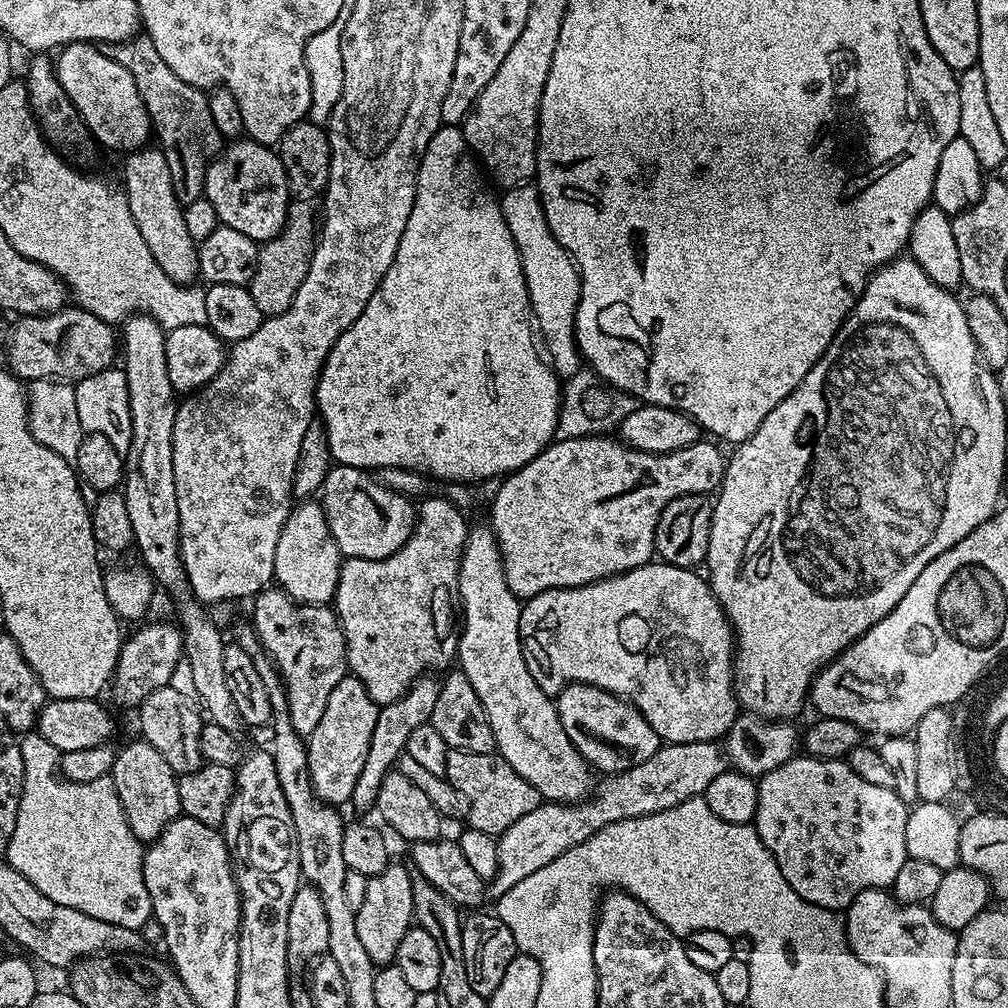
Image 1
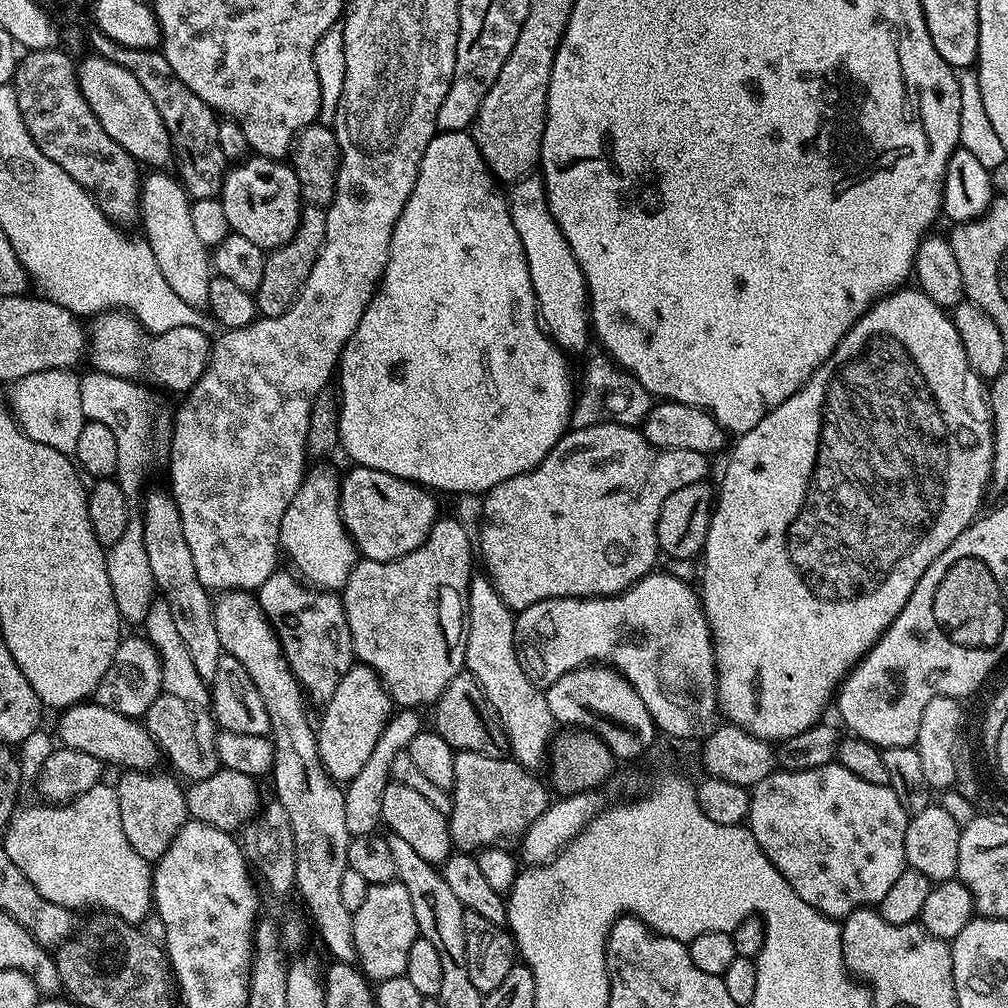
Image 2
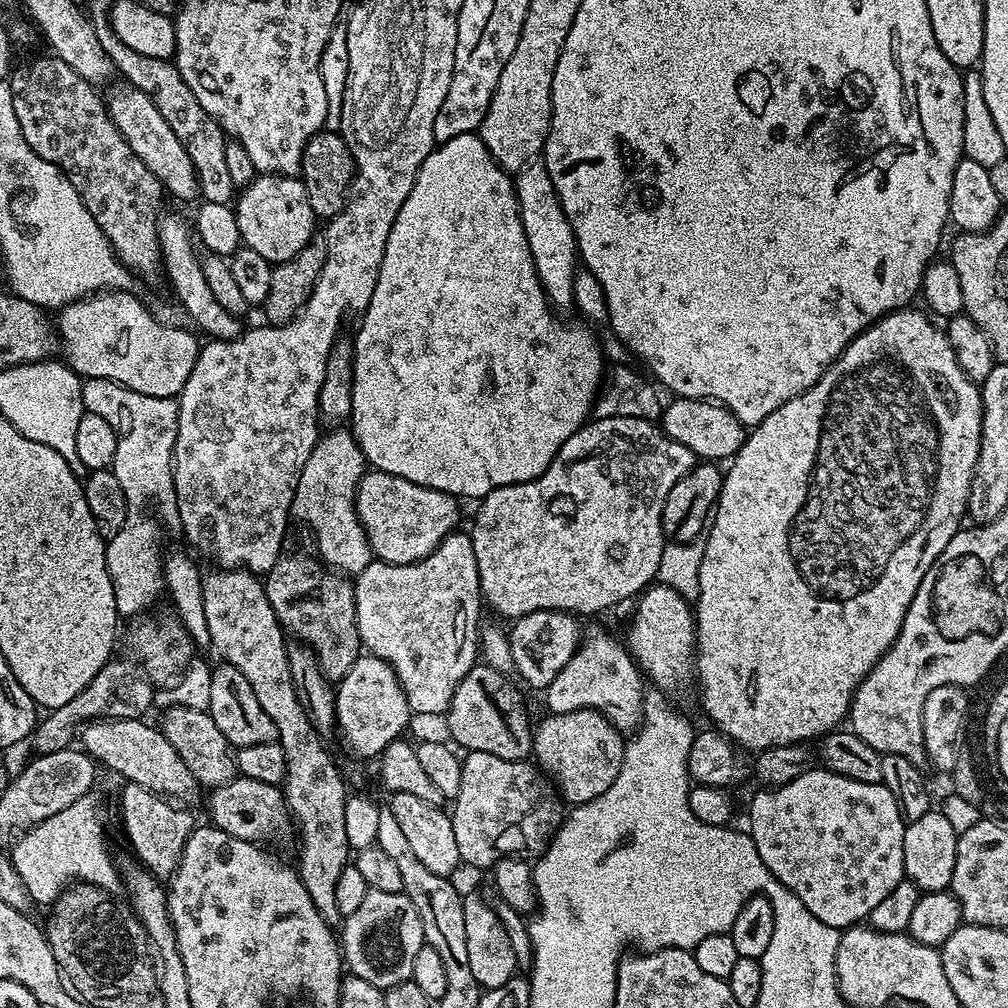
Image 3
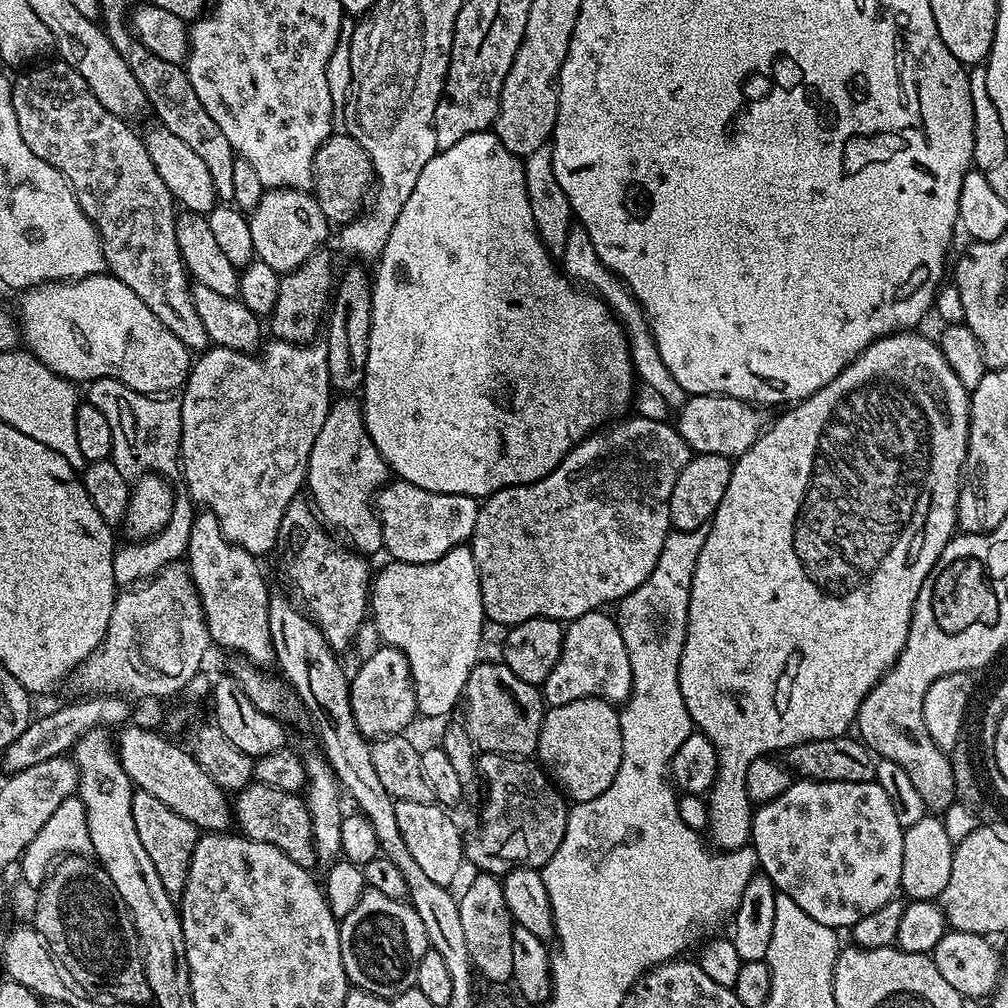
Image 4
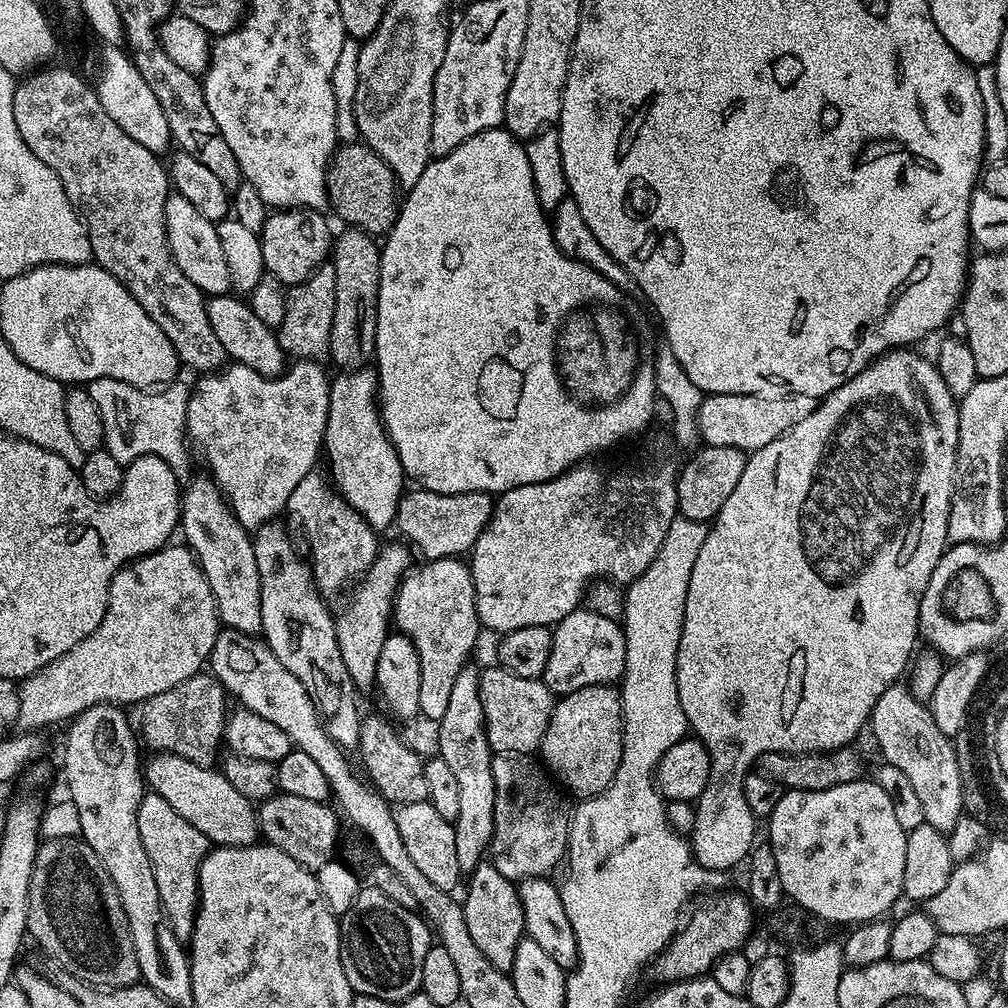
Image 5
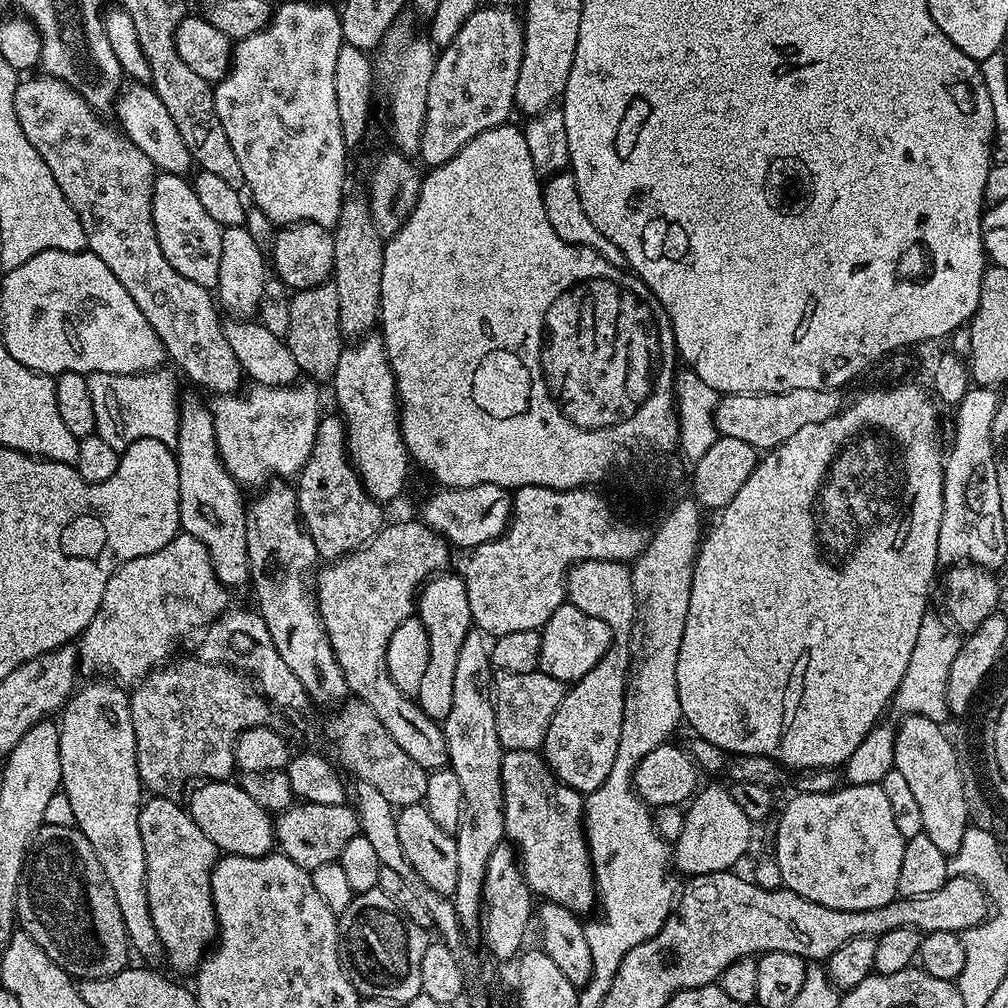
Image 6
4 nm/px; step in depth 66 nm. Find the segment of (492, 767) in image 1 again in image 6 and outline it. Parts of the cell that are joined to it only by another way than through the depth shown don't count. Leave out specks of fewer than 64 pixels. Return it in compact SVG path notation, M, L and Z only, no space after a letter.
M505 751L502 758L504 783L504 835L516 843L518 863L524 881L537 897L566 906L571 912L585 914L598 904L596 878L592 874L592 855L588 853L588 838L584 834L585 797L557 780L555 773L539 751Z

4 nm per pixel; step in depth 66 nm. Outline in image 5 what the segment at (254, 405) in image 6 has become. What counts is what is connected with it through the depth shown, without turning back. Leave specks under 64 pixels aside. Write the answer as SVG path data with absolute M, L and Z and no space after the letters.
M296 360L287 370L278 376L263 376L254 370L250 370L250 366L229 363L227 366L210 372L199 377L200 380L191 389L188 398L188 431L187 439L190 441L191 447L200 451L200 456L204 459L207 475L220 488L228 505L232 507L232 512L238 518L238 522L243 528L249 530L257 530L264 524L275 521L278 512L283 513L288 506L290 494L294 494L294 486L298 486L298 482L302 482L302 478L306 478L306 474L313 471L317 467L316 456L321 455L322 445L324 442L324 431L326 430L326 418L328 417L328 386L330 376L324 373L323 363L314 360Z

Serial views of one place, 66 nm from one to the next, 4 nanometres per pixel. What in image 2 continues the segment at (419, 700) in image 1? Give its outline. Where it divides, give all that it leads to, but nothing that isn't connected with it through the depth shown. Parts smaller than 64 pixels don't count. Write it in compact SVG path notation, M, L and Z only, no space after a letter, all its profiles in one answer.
M400 708L388 717L382 734L378 734L378 742L374 742L374 750L370 758L366 758L362 770L354 774L354 778L347 781L344 788L346 802L346 830L349 837L371 836L382 824L382 794L386 794L386 786L392 780L392 763L400 752L407 752L410 738L422 730L420 712L415 708Z

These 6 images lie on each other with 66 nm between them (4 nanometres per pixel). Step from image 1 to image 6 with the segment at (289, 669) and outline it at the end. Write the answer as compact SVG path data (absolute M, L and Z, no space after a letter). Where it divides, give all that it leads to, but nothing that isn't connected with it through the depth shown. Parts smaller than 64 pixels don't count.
M321 419L310 458L298 474L300 485L296 484L294 488L303 527L313 539L318 556L328 562L375 540L386 523L380 509L383 507L368 495L361 473L348 465L350 440L345 425L336 420Z

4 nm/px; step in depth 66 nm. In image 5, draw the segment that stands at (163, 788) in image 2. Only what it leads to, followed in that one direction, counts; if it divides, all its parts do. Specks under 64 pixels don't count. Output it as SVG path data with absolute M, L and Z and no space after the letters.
M145 794L142 802L138 806L138 834L142 834L142 846L146 846L146 854L150 858L150 866L154 870L154 882L158 882L158 898L164 907L164 919L172 928L172 932L181 942L187 941L192 934L192 927L196 921L196 910L200 898L200 867L202 862L208 857L210 851L210 842L206 838L206 834L202 834L202 830L198 830L194 826L190 826L190 822L186 822L186 818L182 818L182 814L178 814L174 810L174 806L170 806L170 802L166 802L166 798L155 794Z

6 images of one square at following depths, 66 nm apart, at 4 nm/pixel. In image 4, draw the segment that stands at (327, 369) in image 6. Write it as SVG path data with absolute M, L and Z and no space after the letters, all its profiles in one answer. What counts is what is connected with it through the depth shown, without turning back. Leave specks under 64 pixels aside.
M327 247L319 248L302 266L293 272L281 275L278 286L278 302L274 306L270 317L272 323L271 335L278 340L285 340L291 344L307 344L313 339L316 331L321 331L322 321L326 316L326 309L330 304L330 295L334 290L334 276L332 280L332 256Z

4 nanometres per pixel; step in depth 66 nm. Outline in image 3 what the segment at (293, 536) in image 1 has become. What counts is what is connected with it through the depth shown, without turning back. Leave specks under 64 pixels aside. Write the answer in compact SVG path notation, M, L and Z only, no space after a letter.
M336 426L317 439L315 446L310 450L310 458L306 458L306 466L302 466L302 474L298 474L298 486L294 490L291 515L296 516L312 531L316 539L315 551L319 559L329 569L340 574L355 574L366 570L368 564L373 563L372 547L366 538L366 530L356 513L356 487L366 471L366 461L362 450L356 444L356 438L344 426Z

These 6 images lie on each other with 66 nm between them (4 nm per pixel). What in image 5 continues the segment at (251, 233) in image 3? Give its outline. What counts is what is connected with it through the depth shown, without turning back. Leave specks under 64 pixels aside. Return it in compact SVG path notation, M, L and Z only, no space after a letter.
M286 208L273 211L269 215L263 230L258 233L267 275L278 278L285 286L301 284L319 264L325 263L329 259L334 247L334 232L328 229L328 220L324 215L323 211L314 208Z

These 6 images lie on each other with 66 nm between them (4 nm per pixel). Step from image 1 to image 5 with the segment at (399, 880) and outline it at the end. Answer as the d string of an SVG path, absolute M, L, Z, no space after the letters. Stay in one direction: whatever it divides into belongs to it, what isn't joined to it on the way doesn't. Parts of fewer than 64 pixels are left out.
M371 886L361 887L354 906L340 920L342 970L346 970L346 978L353 993L362 996L402 1002L407 996L419 992L422 982L422 961L426 959L428 949L433 947L433 944L433 933L423 915L417 914L413 909L398 906L398 902L386 898L382 890Z

